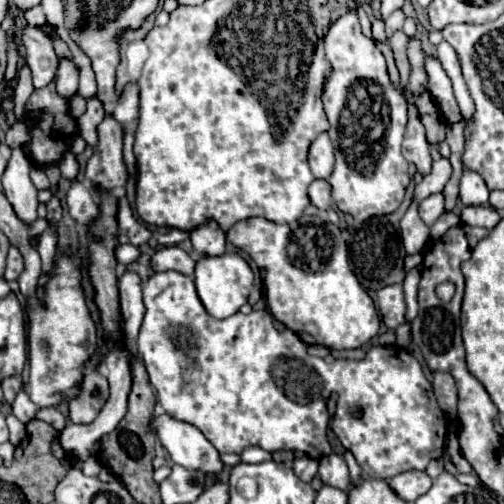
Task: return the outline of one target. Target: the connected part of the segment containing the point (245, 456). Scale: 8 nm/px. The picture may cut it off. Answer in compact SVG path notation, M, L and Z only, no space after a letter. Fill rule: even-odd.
M250 446L250 448L246 448L240 456L242 456L242 460L248 462L248 464L258 464L258 462L264 462L264 460L270 460L270 458L272 458L270 452L266 452L266 450L258 448L258 446Z

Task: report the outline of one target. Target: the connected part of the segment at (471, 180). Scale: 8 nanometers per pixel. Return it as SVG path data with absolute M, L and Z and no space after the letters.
M464 168L460 176L460 200L464 206L484 206L488 204L488 188L478 172Z

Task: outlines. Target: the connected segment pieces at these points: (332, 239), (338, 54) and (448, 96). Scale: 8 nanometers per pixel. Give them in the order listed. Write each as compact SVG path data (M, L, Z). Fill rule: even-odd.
M302 214L290 224L276 224L266 218L246 218L228 230L228 242L242 248L266 270L266 304L270 314L288 330L298 334L306 344L322 344L328 348L360 348L370 342L380 328L380 318L368 292L358 284L348 264L348 248L340 228L318 216Z
M354 10L340 16L330 26L324 44L326 58L332 66L332 74L322 96L336 154L336 166L328 178L332 186L332 200L344 214L350 214L358 222L374 216L388 216L402 204L406 186L410 182L408 162L400 150L408 122L408 104L404 96L390 84L386 60L374 42L362 34Z
M426 54L424 70L426 70L426 74L428 74L428 92L430 92L432 98L436 100L442 118L444 118L448 124L460 122L460 120L462 120L462 114L460 114L458 104L456 104L456 98L454 98L454 94L452 94L452 82L450 82L446 70L442 68L440 60Z

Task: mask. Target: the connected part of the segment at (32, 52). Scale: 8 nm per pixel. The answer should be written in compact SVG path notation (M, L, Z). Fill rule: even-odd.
M24 26L20 32L20 40L26 50L26 62L32 70L34 88L44 88L48 84L48 70L56 72L58 66L58 58L50 44L50 38L40 28Z

